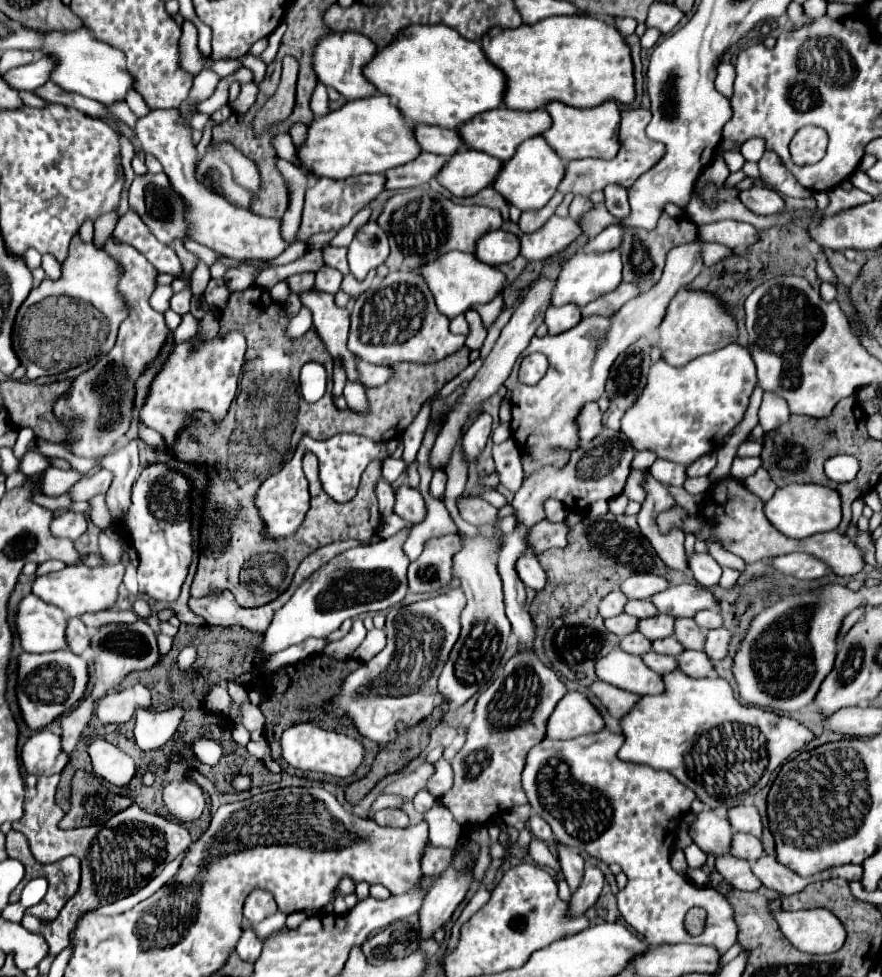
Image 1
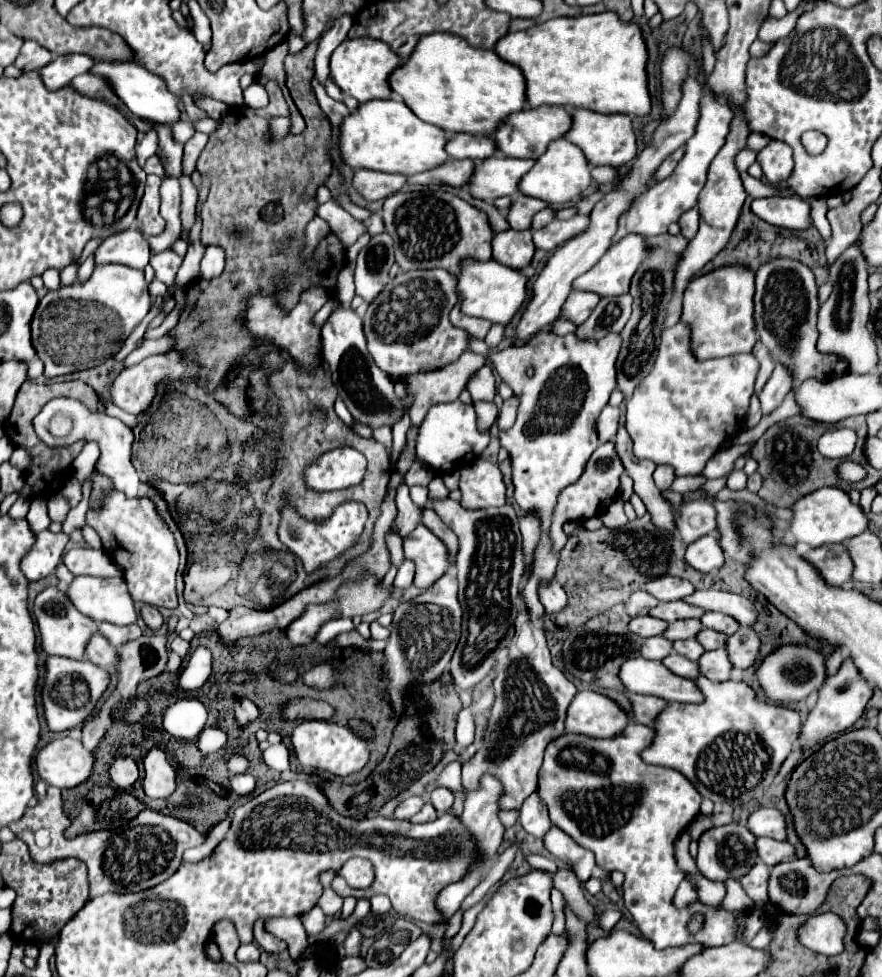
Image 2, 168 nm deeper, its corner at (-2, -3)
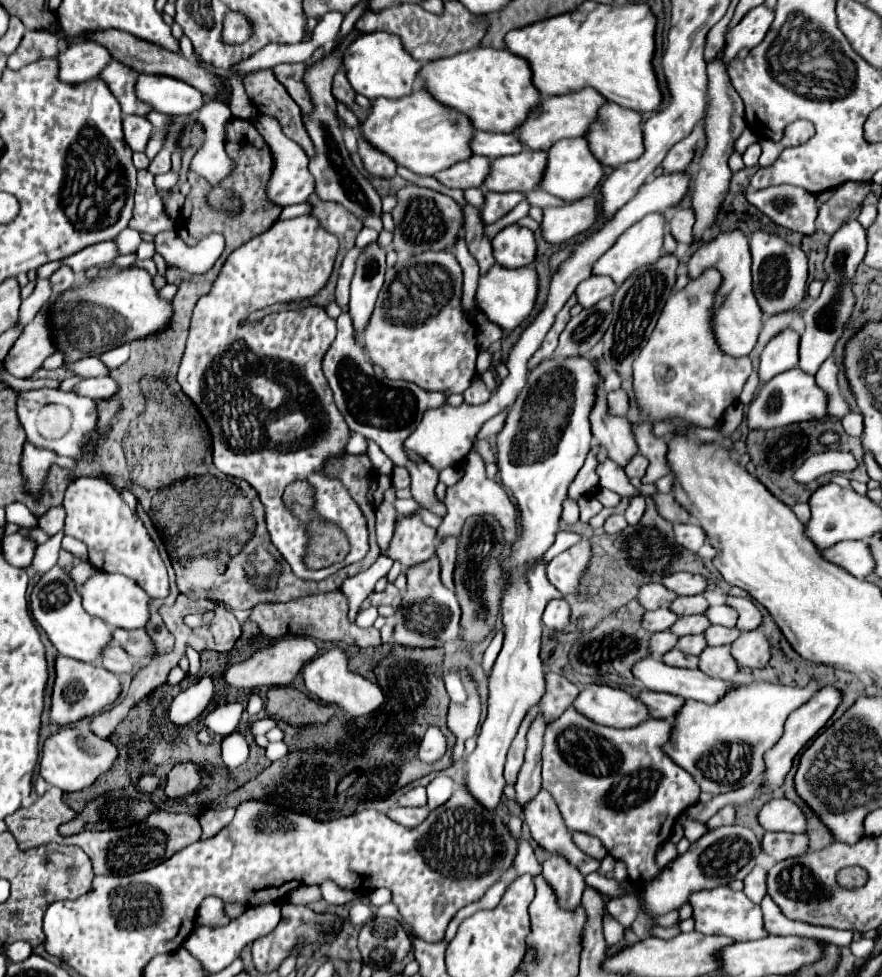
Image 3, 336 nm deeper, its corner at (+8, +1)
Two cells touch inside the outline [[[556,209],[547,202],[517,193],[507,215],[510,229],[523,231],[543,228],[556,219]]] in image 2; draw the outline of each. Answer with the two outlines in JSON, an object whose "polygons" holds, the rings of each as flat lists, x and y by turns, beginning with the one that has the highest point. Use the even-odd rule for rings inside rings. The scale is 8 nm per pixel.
{"polygons":[[[517,193,512,199,512,204,507,215,511,230,532,230,532,220,537,212,541,212,550,205,537,198,523,197]],[[550,206,548,208,544,208,541,212,537,212,532,220,532,230,543,228,550,224,552,220,556,219,556,209,556,207]]]}

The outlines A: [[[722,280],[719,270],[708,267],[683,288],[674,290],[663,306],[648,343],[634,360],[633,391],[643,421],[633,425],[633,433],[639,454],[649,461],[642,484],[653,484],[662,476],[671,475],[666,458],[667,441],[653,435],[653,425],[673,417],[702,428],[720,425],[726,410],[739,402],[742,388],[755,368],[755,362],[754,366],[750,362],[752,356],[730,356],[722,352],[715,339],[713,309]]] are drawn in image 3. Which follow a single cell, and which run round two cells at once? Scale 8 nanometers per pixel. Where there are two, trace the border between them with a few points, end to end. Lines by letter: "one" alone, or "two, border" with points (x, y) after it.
A: one

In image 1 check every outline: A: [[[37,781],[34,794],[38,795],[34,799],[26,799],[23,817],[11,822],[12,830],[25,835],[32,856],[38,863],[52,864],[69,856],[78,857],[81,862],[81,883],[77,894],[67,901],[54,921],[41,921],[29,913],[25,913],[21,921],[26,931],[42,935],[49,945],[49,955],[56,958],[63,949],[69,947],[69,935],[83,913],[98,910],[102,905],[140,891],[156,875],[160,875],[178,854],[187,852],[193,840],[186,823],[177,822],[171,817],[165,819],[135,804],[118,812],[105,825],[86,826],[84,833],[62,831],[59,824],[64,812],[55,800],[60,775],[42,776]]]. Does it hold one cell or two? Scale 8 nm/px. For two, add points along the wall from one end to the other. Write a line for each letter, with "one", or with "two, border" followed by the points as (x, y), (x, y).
A: one

